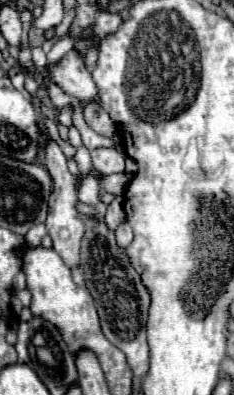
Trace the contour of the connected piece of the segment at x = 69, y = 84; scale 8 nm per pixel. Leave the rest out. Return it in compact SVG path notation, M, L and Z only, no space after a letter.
M69 52L63 56L55 66L47 66L49 78L59 84L67 94L79 98L81 102L99 102L99 90L93 82L91 74L87 72L83 60L77 56L77 52Z

